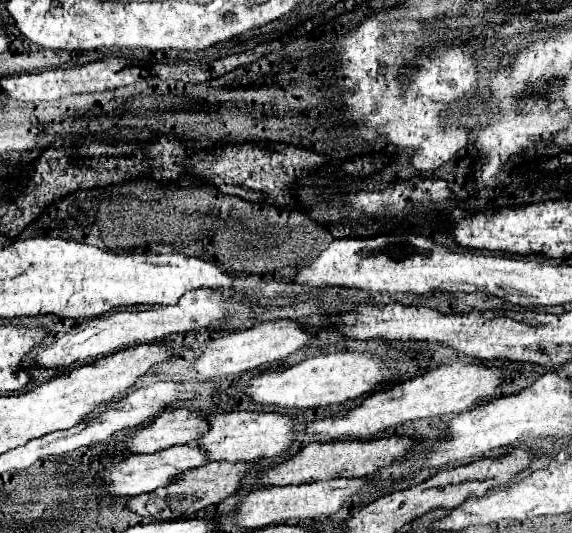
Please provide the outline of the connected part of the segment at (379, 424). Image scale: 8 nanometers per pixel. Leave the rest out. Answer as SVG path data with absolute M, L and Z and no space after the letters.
M456 360L456 362L444 364L440 368L426 372L424 376L416 376L412 380L394 384L390 388L376 390L370 396L366 396L360 406L356 406L344 414L336 414L336 416L324 418L324 420L310 422L306 426L306 432L318 434L324 442L338 440L338 438L348 438L348 440L370 438L386 428L396 426L398 422L428 418L428 416L460 414L470 408L476 408L484 400L492 398L502 382L504 382L504 372L500 366L484 366L484 364Z

